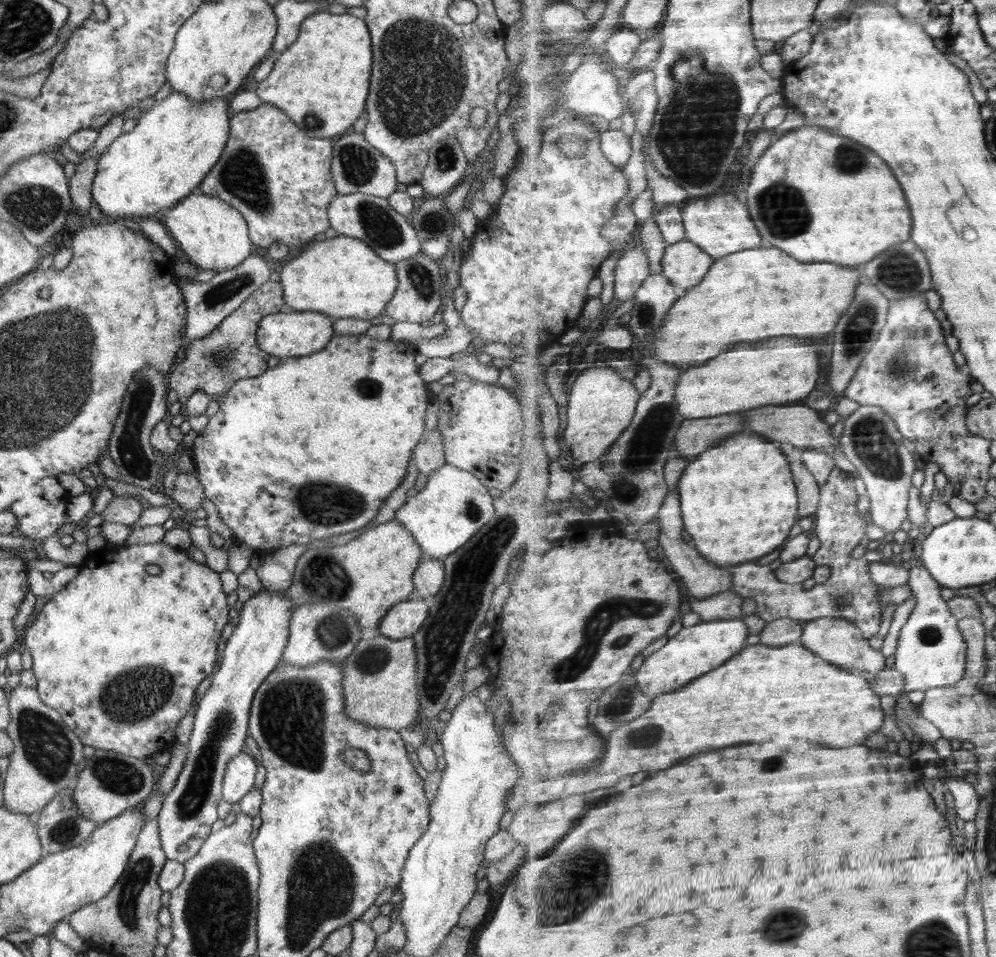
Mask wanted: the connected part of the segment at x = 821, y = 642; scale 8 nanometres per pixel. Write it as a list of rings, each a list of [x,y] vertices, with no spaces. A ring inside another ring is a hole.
[[[834,618],[818,619],[807,622],[804,630],[801,643],[828,662],[833,662],[854,673],[870,672],[878,675],[887,669],[887,656],[881,649],[872,648],[863,630],[852,621]]]

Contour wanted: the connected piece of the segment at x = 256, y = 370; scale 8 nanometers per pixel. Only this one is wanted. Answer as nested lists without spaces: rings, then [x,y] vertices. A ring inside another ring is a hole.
[[[268,279],[208,336],[187,340],[185,359],[166,377],[168,390],[174,390],[178,401],[185,404],[195,392],[202,391],[208,396],[223,398],[237,380],[260,376],[266,370],[266,361],[270,356],[258,348],[256,331],[264,315],[288,310],[282,308],[282,298],[283,286]]]

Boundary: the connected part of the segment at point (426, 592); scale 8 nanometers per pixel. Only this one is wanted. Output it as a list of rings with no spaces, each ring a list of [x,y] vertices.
[[[423,556],[418,564],[418,569],[412,576],[414,596],[425,599],[439,594],[442,585],[444,585],[444,574],[442,561]]]

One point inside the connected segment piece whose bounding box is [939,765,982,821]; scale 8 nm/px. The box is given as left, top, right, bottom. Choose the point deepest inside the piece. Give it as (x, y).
(966, 798)

